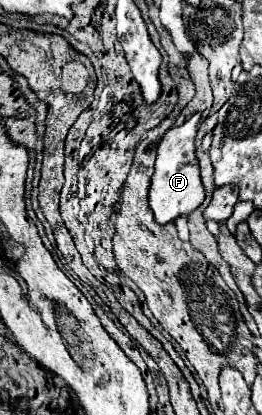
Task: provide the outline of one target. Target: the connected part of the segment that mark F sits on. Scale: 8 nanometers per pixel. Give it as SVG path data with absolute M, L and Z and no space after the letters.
M194 113L180 127L172 127L170 131L166 131L158 143L156 169L154 169L150 193L148 193L150 209L154 211L154 217L158 223L170 223L180 215L188 215L196 207L200 207L204 201L204 187L200 181L198 159L194 155L194 137L196 137L198 121L200 121L200 115Z

